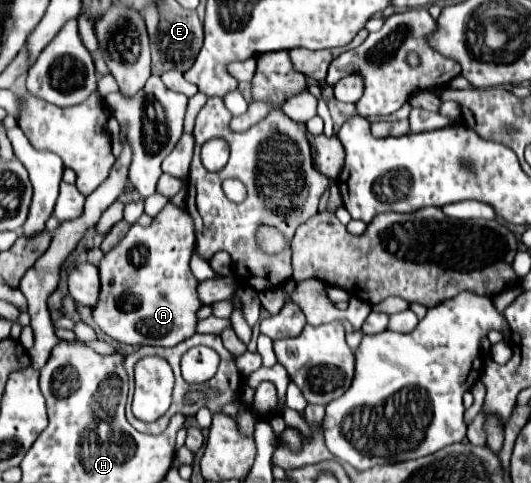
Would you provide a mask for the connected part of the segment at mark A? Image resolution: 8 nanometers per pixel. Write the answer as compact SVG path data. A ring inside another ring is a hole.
M167 203L163 211L153 219L149 227L133 225L127 235L99 261L101 291L99 301L93 307L93 321L111 339L127 345L157 345L175 347L177 343L189 339L195 333L197 309L201 307L197 299L197 279L189 269L189 259L195 245L195 233L191 233L191 217L183 207Z

